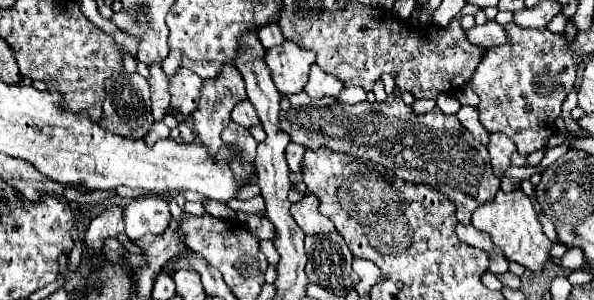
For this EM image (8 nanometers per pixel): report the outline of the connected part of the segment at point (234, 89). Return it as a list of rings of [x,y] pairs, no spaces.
[[[224,63],[222,71],[220,71],[216,77],[202,81],[202,87],[200,87],[200,101],[198,101],[198,107],[196,107],[194,113],[192,113],[192,121],[194,121],[194,131],[196,131],[196,135],[200,137],[202,143],[206,143],[210,155],[216,153],[216,151],[222,147],[220,133],[222,133],[222,129],[230,123],[230,111],[232,111],[232,107],[234,107],[240,99],[246,99],[246,95],[244,95],[244,81],[242,81],[240,71],[236,71],[236,67],[234,67],[232,63]]]

